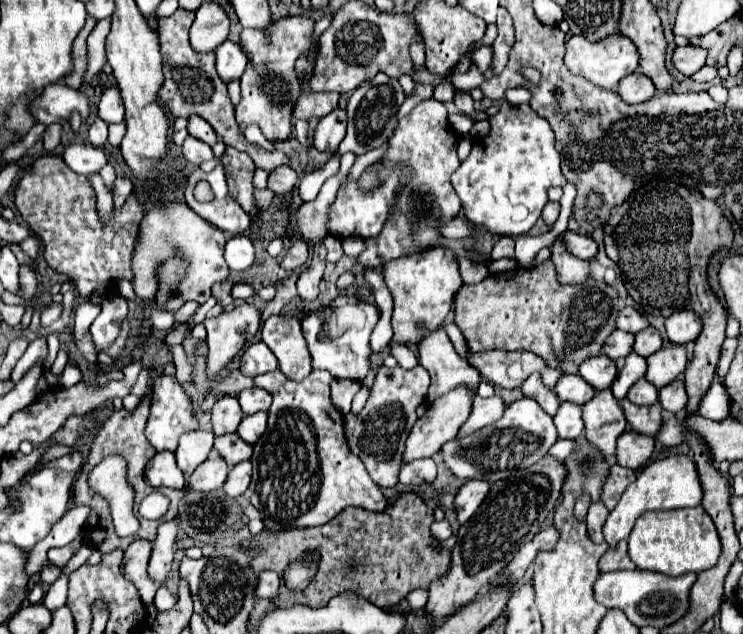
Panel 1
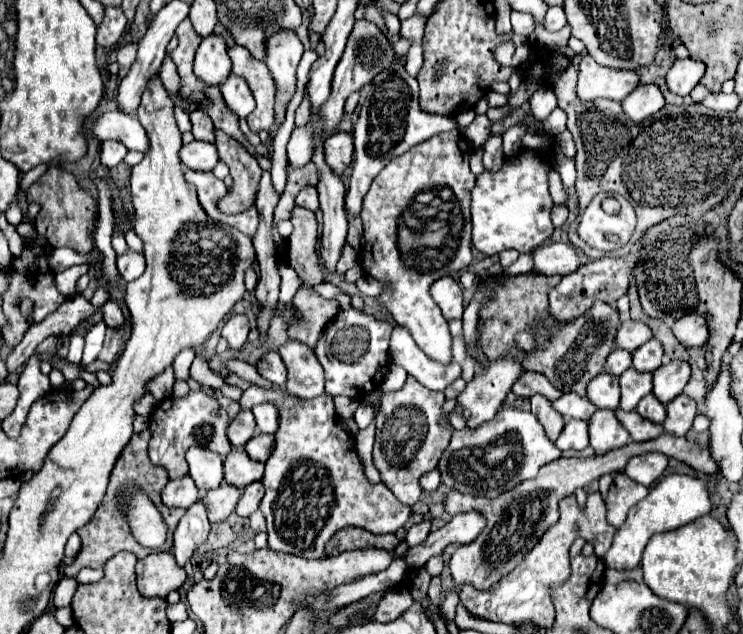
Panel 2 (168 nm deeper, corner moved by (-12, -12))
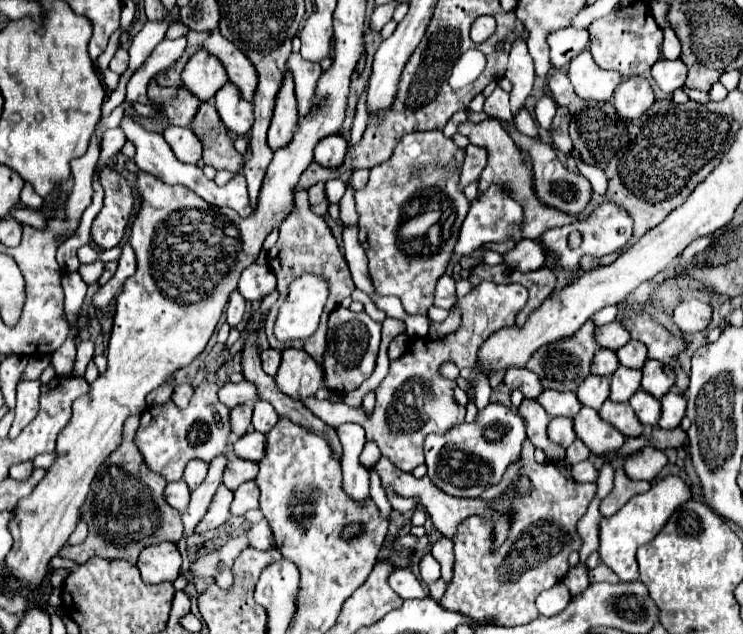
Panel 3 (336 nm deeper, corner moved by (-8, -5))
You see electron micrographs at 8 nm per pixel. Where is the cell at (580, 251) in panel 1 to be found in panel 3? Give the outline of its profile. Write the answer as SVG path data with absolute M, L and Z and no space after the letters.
M522 239L512 251L508 251L504 255L506 263L518 271L536 271L536 269L542 269L548 261L548 255L546 255L546 249L534 241L534 239Z

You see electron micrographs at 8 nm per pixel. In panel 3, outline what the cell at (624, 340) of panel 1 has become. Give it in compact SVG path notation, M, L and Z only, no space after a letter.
M602 347L602 349L598 349L598 353L594 357L592 373L596 373L596 375L612 375L618 365L620 365L620 361L616 357L616 351Z

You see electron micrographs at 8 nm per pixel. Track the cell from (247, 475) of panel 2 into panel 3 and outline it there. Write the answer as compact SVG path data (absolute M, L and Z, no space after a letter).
M234 453L228 455L228 469L224 469L224 485L234 491L240 483L252 481L258 475L258 463L244 461Z

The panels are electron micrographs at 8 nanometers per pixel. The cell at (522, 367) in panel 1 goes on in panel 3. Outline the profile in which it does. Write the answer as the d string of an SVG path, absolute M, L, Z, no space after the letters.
M508 369L508 373L504 375L504 383L508 389L520 389L528 399L536 399L544 387L540 385L540 377L536 377L536 373L528 371L528 369Z

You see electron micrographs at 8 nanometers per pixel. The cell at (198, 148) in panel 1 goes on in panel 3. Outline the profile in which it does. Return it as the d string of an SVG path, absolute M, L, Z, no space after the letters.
M166 127L164 139L182 163L198 163L202 159L202 141L188 127Z

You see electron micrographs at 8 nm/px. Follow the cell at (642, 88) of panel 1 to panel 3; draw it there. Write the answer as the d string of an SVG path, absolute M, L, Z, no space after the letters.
M630 77L614 91L614 107L626 119L640 117L654 103L654 91L644 77Z

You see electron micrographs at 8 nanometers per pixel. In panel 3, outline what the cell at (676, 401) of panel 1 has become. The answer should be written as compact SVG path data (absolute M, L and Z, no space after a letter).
M668 391L662 399L662 417L660 417L660 427L662 429L676 429L680 427L680 421L686 413L686 397L682 397L680 393L676 391Z

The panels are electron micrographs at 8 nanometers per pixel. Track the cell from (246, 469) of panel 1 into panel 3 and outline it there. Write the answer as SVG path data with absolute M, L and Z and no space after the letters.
M248 481L244 485L240 485L234 491L234 501L232 501L232 515L244 515L248 509L256 509L258 507L258 485L254 481Z

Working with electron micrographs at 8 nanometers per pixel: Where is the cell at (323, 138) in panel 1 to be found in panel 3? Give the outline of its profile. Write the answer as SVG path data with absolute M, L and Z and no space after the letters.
M330 135L326 139L322 139L316 149L314 149L314 161L318 165L324 165L324 167L340 167L344 163L344 157L346 157L346 151L348 151L348 143L342 135Z

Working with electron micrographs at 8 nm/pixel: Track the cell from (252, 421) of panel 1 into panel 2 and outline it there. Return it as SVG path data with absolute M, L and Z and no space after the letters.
M256 434L248 440L248 444L244 446L244 450L248 452L248 456L256 462L266 462L270 452L272 452L272 444L274 444L274 436L268 434Z

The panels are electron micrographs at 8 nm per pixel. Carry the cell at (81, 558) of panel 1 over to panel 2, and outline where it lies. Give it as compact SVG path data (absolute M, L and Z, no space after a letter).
M64 576L64 578L58 582L56 590L54 590L54 596L52 596L52 602L54 602L54 606L56 606L56 608L70 606L70 600L72 600L72 596L74 596L74 590L76 590L76 586L78 586L78 582L76 582L74 578L68 578L68 576Z

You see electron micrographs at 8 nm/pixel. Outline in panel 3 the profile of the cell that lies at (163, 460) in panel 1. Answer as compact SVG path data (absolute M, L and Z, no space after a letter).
M176 481L176 483L168 483L164 489L164 499L168 501L168 505L172 505L174 509L184 511L188 501L190 501L190 489L188 485L184 485L184 481Z

